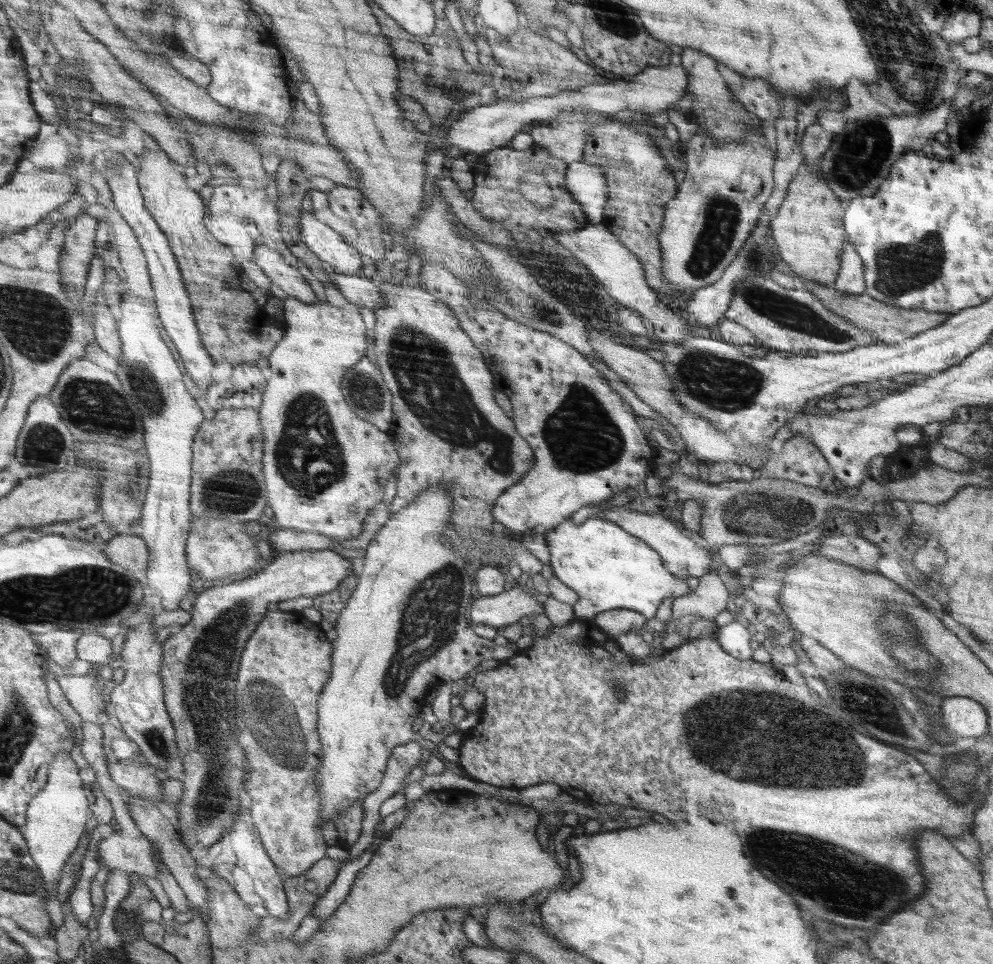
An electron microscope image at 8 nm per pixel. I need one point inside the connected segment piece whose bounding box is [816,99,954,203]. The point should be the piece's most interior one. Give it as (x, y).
(860, 158)

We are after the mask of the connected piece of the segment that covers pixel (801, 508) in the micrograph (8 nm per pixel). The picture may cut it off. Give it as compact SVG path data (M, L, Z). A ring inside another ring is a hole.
M675 472L661 484L661 488L666 494L670 491L677 493L682 502L696 500L702 503L701 536L710 544L712 553L725 544L768 546L784 543L822 525L831 508L845 506L844 496L774 478L711 485Z

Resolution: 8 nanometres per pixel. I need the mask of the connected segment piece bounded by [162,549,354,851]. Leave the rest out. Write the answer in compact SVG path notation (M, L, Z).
M306 550L290 551L278 554L273 562L264 567L256 576L246 580L226 581L212 588L202 590L193 608L193 618L190 624L178 628L164 642L164 664L162 675L167 688L167 705L175 721L177 741L185 757L186 786L184 796L178 806L180 812L180 828L182 839L191 850L204 850L218 844L226 832L232 832L239 816L240 806L247 807L246 780L247 757L236 734L236 682L238 682L239 666L242 662L242 651L247 646L248 639L255 634L256 627L268 612L271 603L280 603L300 597L314 597L334 592L335 589L352 575L352 562L335 551Z

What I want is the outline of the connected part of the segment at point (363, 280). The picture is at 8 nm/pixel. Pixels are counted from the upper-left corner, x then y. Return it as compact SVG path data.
M333 270L329 271L332 284L338 288L348 303L360 308L382 308L384 306L383 292L380 285L374 284L371 278L362 275L347 275Z

